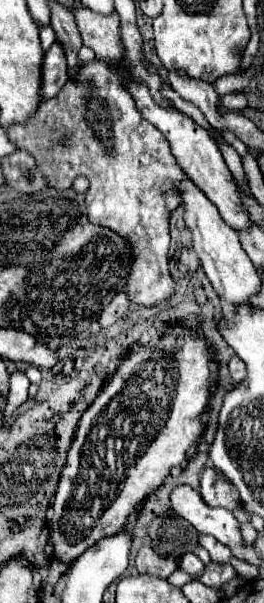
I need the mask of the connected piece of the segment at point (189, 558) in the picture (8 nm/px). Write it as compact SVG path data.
M186 553L186 557L182 557L180 569L188 573L192 579L198 579L204 573L204 563L194 553Z

